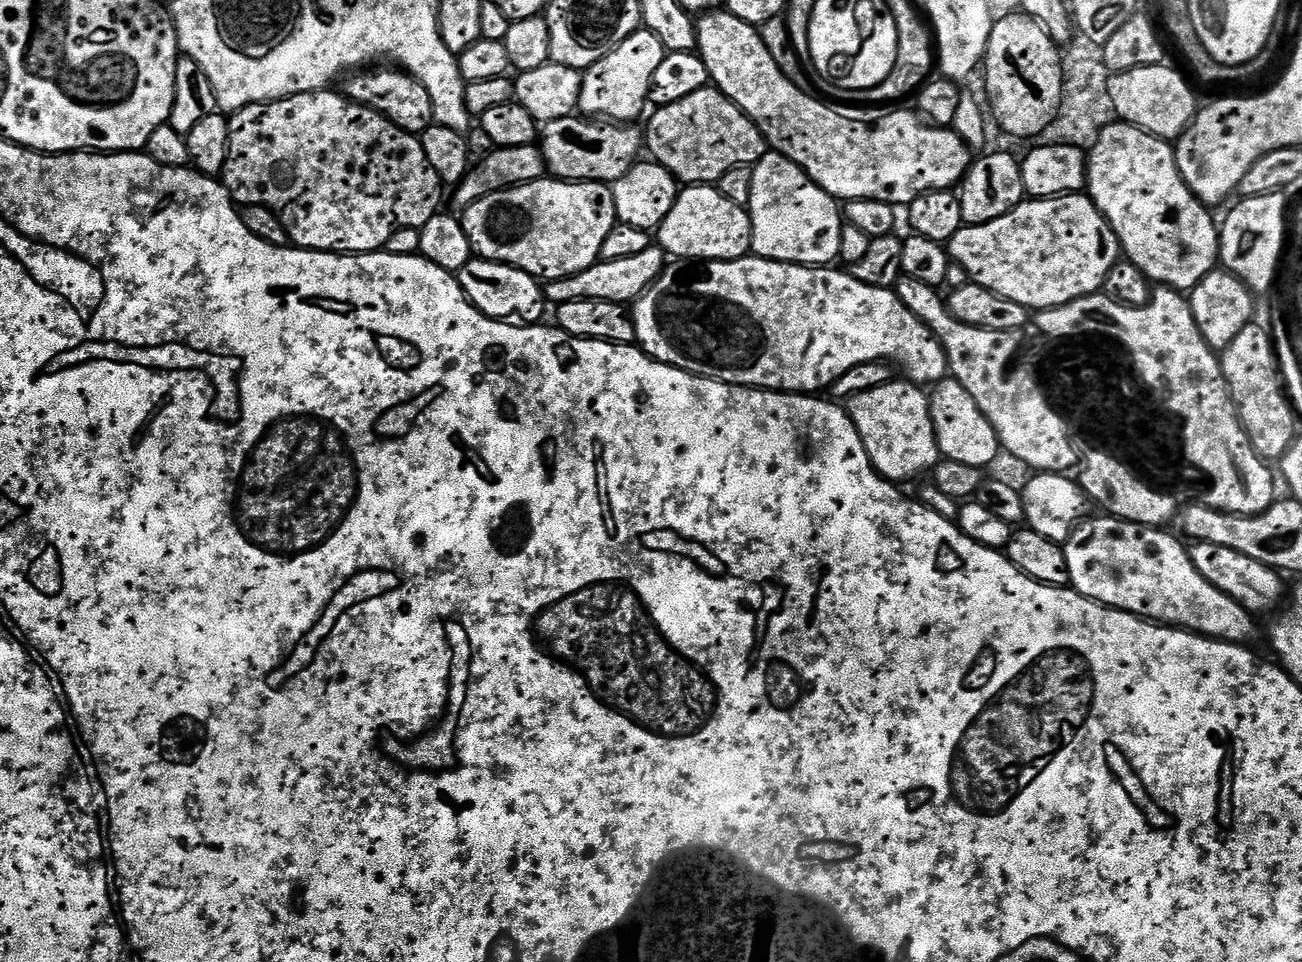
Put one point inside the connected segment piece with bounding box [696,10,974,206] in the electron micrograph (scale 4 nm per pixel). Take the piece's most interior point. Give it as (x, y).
(900, 156)

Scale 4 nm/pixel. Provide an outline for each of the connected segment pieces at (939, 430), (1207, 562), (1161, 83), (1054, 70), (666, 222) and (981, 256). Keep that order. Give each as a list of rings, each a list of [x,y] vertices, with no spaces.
[[[945,378],[931,389],[928,405],[943,459],[987,469],[988,464],[995,462],[996,455],[1001,455],[1002,445],[994,426],[986,418],[986,414],[978,410],[978,402],[970,398],[966,386],[962,386],[957,380]]]
[[[1195,541],[1190,551],[1198,574],[1202,574],[1202,578],[1206,578],[1210,586],[1222,590],[1222,594],[1234,598],[1234,602],[1238,602],[1247,612],[1253,614],[1268,612],[1285,599],[1285,577],[1276,569],[1262,562],[1254,562],[1254,558],[1246,558],[1246,554],[1238,554],[1238,550],[1226,550],[1222,546],[1214,546],[1214,542]]]
[[[1167,63],[1154,66],[1142,66],[1125,72],[1113,72],[1108,77],[1110,102],[1114,102],[1117,117],[1123,123],[1133,124],[1159,140],[1175,142],[1188,128],[1189,123],[1198,111],[1196,96],[1184,76]]]
[[[1015,14],[1004,16],[995,21],[988,39],[988,51],[984,53],[982,73],[984,88],[988,91],[988,104],[991,119],[1008,136],[1043,137],[1044,131],[1060,109],[1064,89],[1064,65],[1061,49],[1049,38],[1044,27],[1030,16]]]
[[[690,184],[681,187],[674,206],[670,206],[670,214],[666,214],[666,218],[660,224],[658,244],[669,257],[682,260],[740,260],[752,252],[749,209],[745,205],[730,202],[730,198],[720,193],[719,187],[710,184]]]
[[[1087,194],[1025,199],[1013,212],[994,218],[994,222],[960,228],[958,234],[948,240],[946,247],[951,263],[962,266],[971,283],[1002,298],[1010,298],[1010,302],[1018,302],[1030,310],[1062,306],[1066,302],[1074,302],[1074,298],[1099,293],[1106,274],[1110,274],[1122,256],[1119,238]]]

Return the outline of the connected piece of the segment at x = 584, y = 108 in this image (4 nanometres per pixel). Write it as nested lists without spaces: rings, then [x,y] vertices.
[[[638,30],[623,40],[613,52],[594,62],[594,66],[583,69],[579,111],[585,117],[603,118],[609,122],[639,121],[639,116],[645,115],[644,106],[649,103],[654,72],[665,55],[662,42],[658,42],[654,34]]]

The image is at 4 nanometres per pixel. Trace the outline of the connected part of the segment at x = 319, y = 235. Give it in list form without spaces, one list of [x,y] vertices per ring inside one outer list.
[[[321,90],[319,92],[303,92],[297,96],[287,96],[281,100],[269,100],[267,104],[251,104],[240,112],[231,113],[230,150],[226,154],[226,166],[222,173],[222,183],[237,205],[247,206],[261,204],[270,209],[286,226],[289,241],[295,247],[309,248],[312,252],[338,252],[341,254],[359,254],[362,252],[379,252],[385,247],[390,238],[403,228],[421,228],[430,222],[441,211],[440,199],[446,196],[445,185],[440,183],[434,166],[426,159],[426,150],[422,150],[419,135],[402,130],[394,126],[380,112],[368,108],[364,104],[356,104],[339,91]]]

